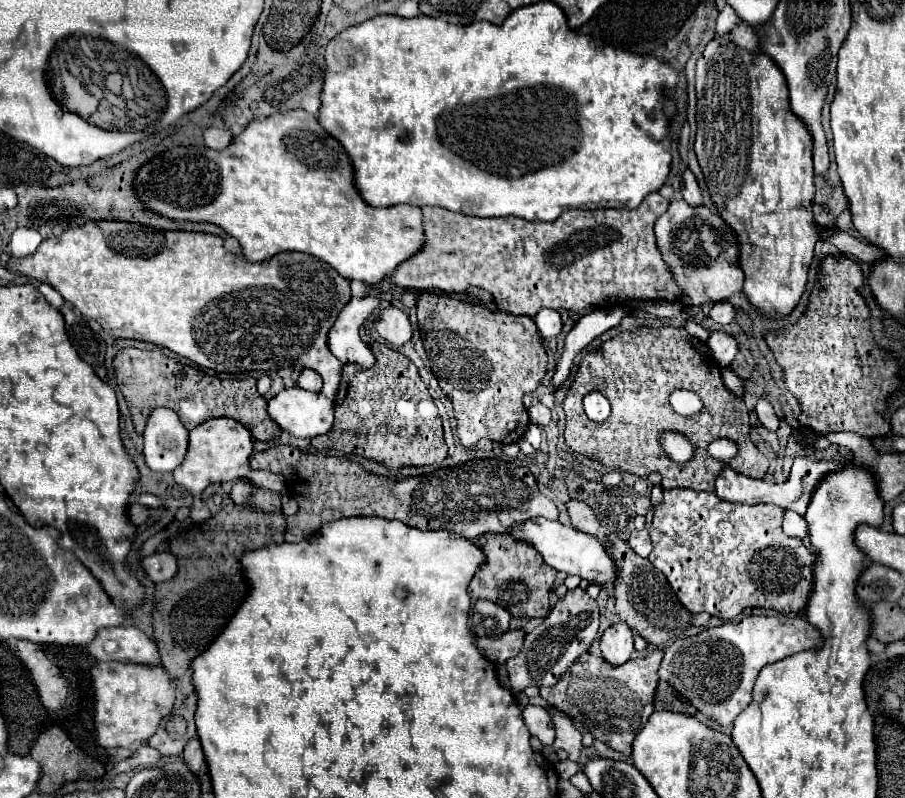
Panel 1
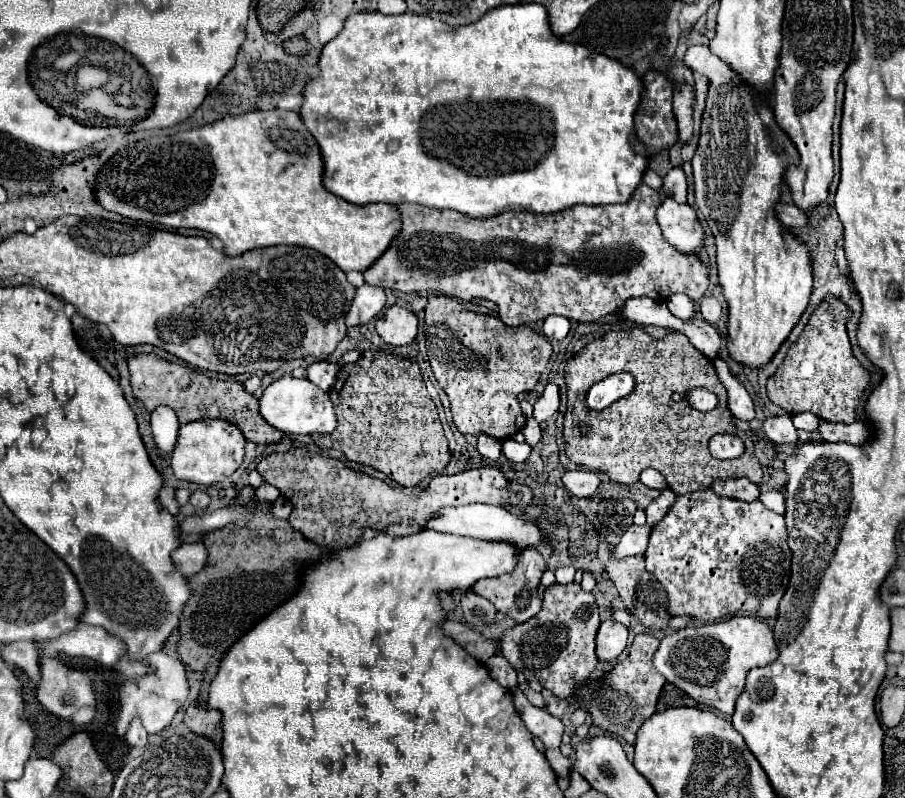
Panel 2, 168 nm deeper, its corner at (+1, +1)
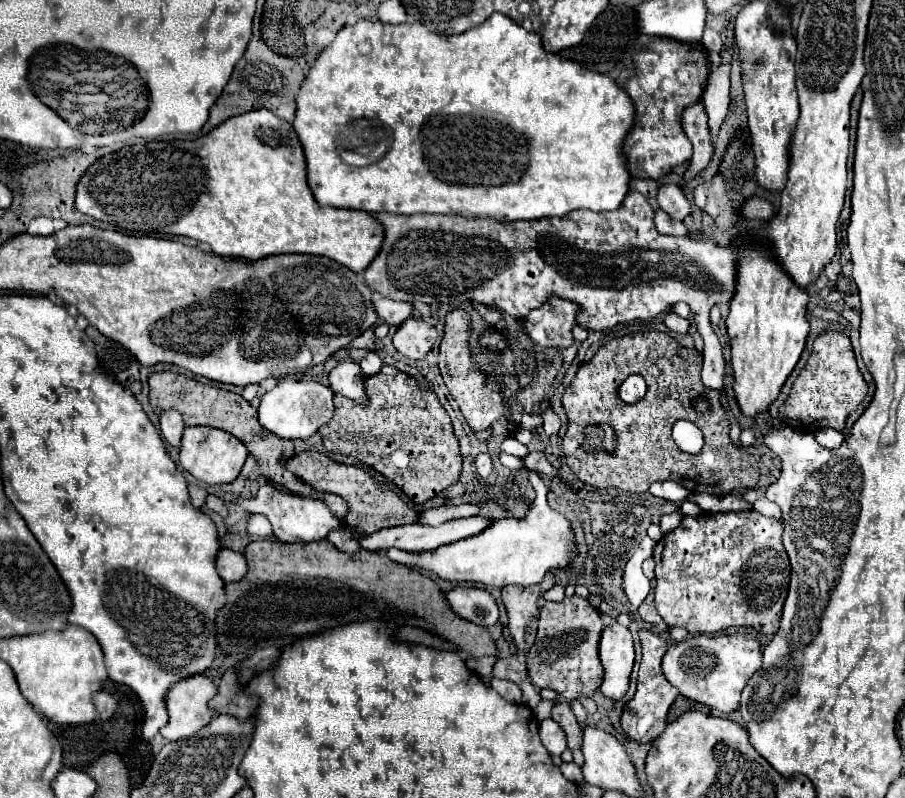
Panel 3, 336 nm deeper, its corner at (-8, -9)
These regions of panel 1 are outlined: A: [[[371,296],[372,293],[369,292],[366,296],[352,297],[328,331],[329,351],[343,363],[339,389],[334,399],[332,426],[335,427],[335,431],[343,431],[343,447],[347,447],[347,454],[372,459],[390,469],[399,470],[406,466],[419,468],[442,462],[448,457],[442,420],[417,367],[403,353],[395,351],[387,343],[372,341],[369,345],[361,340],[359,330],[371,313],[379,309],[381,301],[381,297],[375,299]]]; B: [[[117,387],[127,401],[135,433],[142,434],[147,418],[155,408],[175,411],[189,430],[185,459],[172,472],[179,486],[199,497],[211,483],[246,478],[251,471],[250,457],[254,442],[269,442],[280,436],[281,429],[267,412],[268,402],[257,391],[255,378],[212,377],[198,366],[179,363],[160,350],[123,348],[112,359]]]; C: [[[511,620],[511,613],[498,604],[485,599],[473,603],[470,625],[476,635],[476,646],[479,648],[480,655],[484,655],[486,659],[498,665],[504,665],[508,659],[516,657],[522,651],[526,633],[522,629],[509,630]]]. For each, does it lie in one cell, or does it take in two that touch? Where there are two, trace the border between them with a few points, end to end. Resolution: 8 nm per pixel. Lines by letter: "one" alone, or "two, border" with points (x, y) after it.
A: two, border (370, 345), (369, 348), (376, 359), (373, 366), (363, 368), (351, 362), (343, 364)
B: two, border (189, 430), (209, 418), (227, 416), (238, 420), (255, 440)
C: two, border (510, 630), (494, 638), (487, 636), (476, 637)

